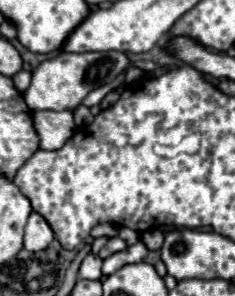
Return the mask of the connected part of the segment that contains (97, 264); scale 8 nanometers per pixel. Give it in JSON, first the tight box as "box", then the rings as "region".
{"box":[80,253,102,279],"region":[[[88,253],[80,265],[82,279],[100,279],[102,277],[102,259],[94,253]]]}

